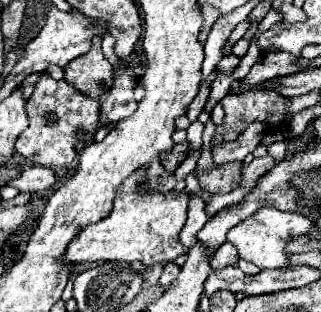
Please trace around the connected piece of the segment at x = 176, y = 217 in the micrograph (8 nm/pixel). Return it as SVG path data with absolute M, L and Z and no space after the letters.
M136 171L136 175L126 179L124 187L114 199L114 209L110 211L110 215L100 219L98 223L80 229L76 237L68 243L60 261L68 265L88 261L140 261L144 267L152 267L156 261L168 263L186 253L186 249L178 241L178 233L186 223L188 195L140 195L136 191L140 179L144 179L144 171Z

